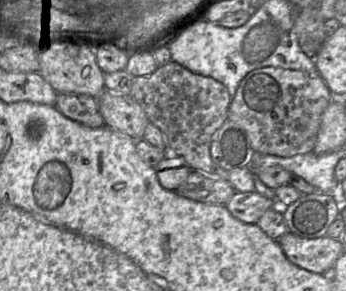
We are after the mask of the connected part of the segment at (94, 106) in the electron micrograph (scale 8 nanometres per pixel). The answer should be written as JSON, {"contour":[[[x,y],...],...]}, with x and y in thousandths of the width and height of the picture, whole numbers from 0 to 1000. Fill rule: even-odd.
{"contour":[[[168,316],[159,368],[194,405],[257,440],[303,430],[275,333],[231,320]]]}

